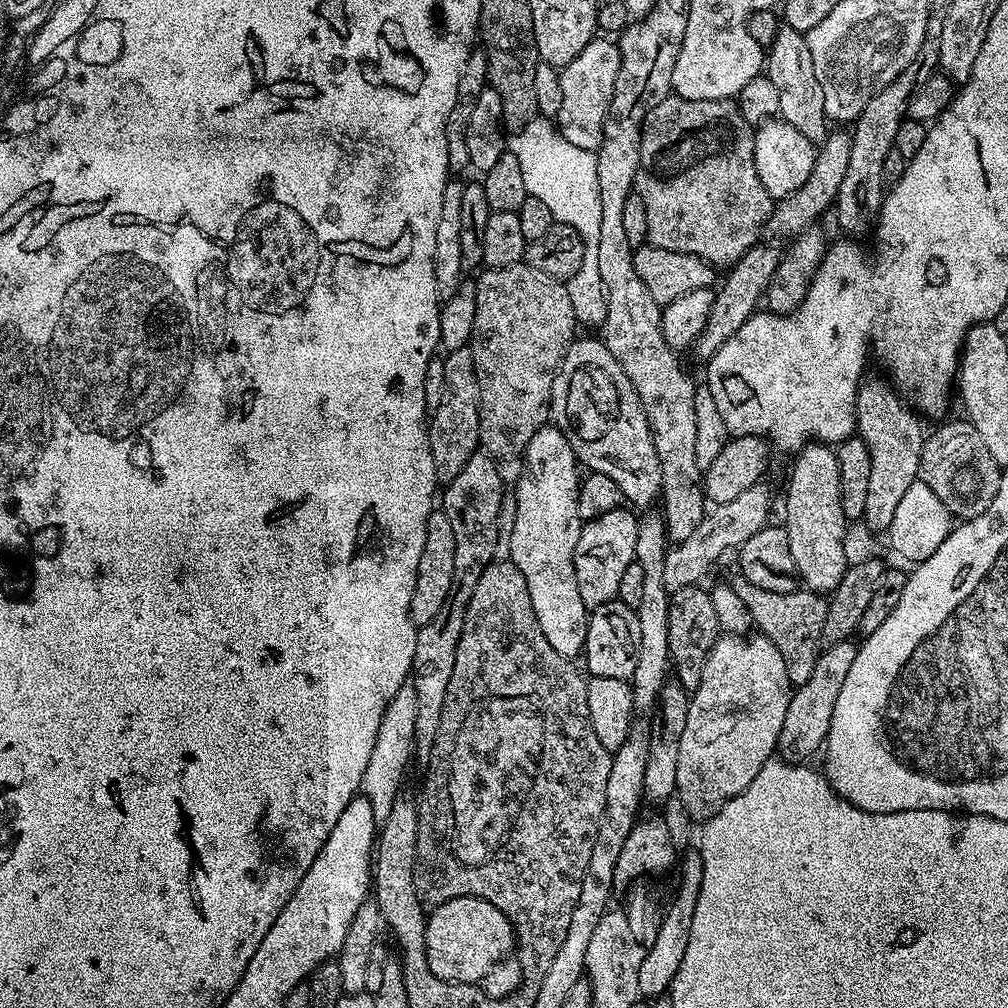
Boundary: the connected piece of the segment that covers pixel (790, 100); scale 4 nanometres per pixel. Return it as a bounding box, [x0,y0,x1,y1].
[766,26,830,144]

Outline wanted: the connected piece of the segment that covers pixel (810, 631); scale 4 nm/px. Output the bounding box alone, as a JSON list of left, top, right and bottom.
[730,574,827,686]

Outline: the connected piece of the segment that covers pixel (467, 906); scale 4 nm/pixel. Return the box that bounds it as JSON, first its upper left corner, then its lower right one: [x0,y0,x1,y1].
[424,896,516,985]

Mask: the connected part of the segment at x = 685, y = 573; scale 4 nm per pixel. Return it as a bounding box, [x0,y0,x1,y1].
[663,483,772,591]

